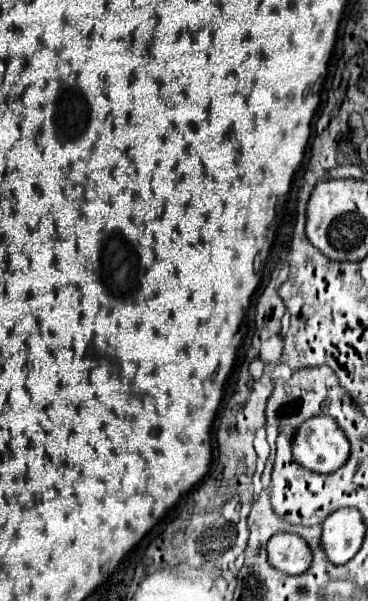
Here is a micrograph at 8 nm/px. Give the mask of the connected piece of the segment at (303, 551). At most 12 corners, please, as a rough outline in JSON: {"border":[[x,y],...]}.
{"border":[[276,533],[268,561],[282,573],[304,573],[312,549],[298,533]]}

